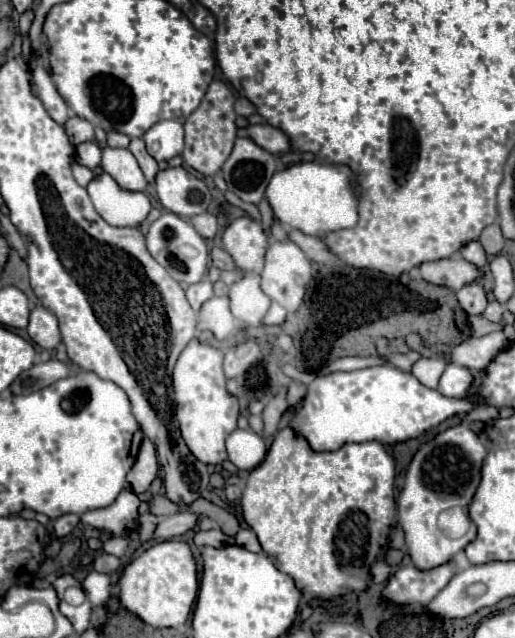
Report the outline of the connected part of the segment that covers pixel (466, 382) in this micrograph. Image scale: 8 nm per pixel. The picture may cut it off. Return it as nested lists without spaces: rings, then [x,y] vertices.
[[[447,364],[441,380],[439,380],[439,392],[449,398],[461,398],[469,392],[473,382],[471,372],[465,366],[459,364]]]

